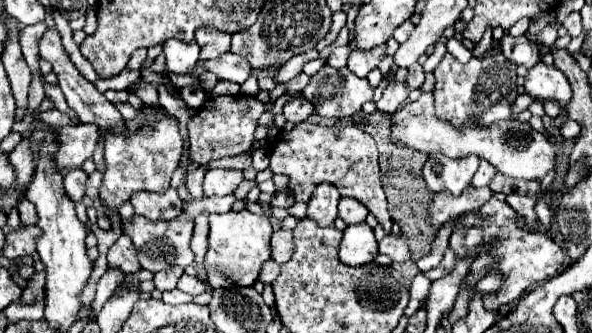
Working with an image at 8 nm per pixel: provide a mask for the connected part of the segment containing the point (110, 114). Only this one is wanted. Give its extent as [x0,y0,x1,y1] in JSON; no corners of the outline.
[39,28,123,132]

